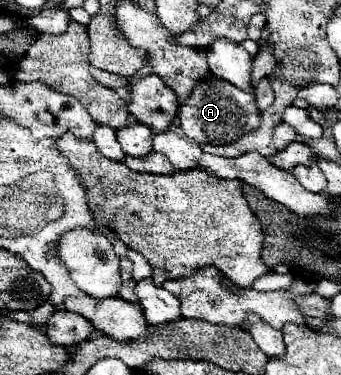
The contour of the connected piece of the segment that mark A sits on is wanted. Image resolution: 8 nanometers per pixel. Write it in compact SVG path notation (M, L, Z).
M216 76L196 82L196 90L192 90L188 102L180 106L178 118L182 132L198 144L230 144L260 126L260 110L254 102L254 96Z

